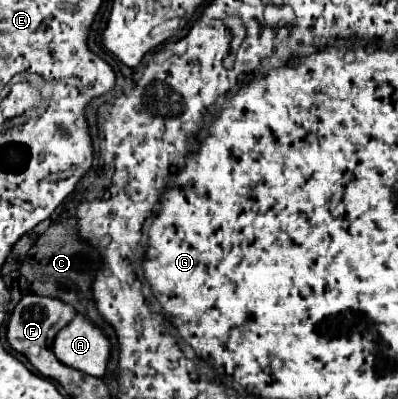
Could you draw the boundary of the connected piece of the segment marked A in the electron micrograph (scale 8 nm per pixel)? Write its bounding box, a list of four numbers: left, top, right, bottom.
[52,314,112,376]

